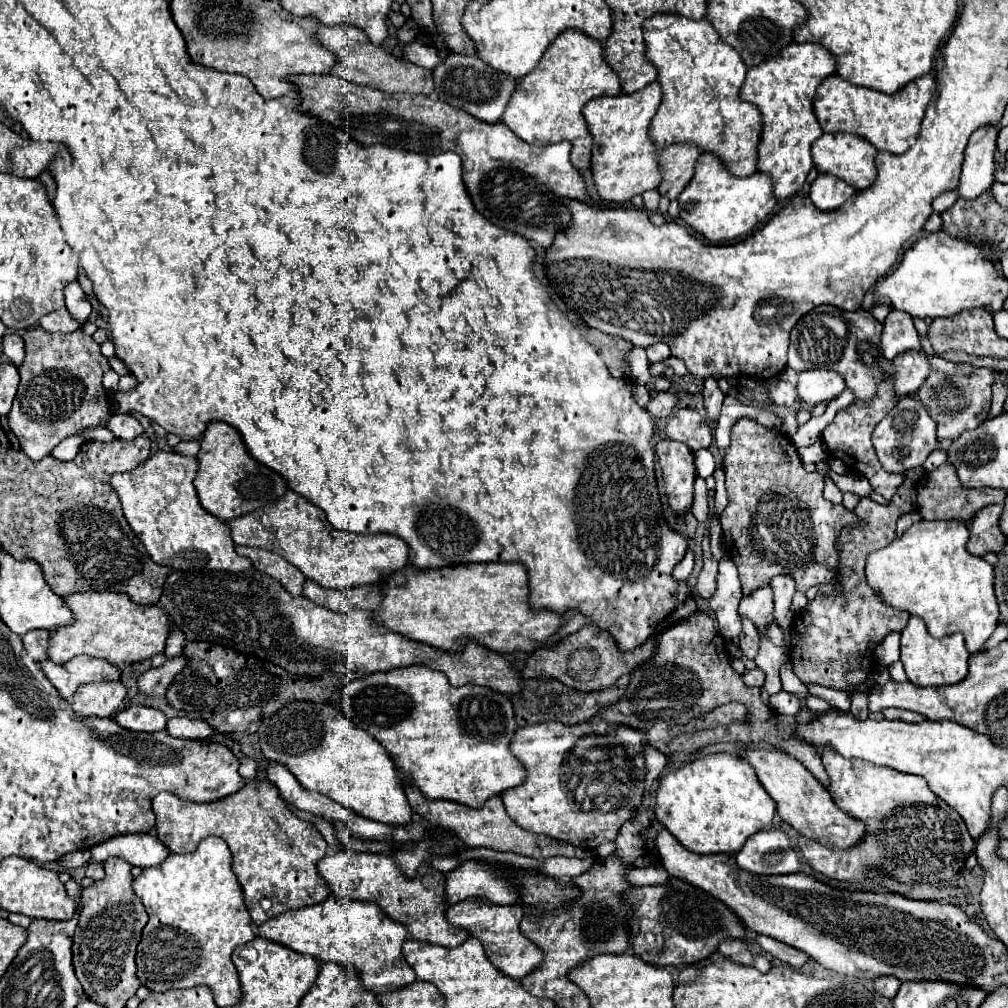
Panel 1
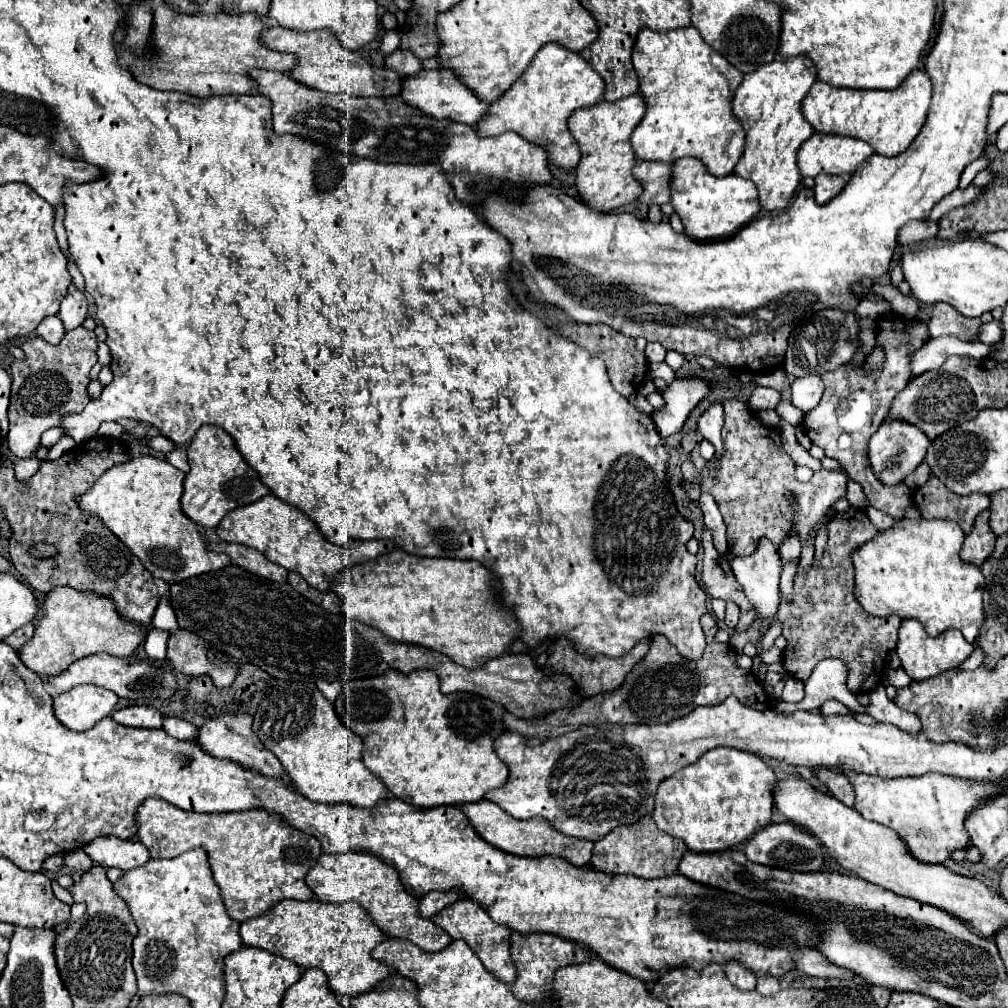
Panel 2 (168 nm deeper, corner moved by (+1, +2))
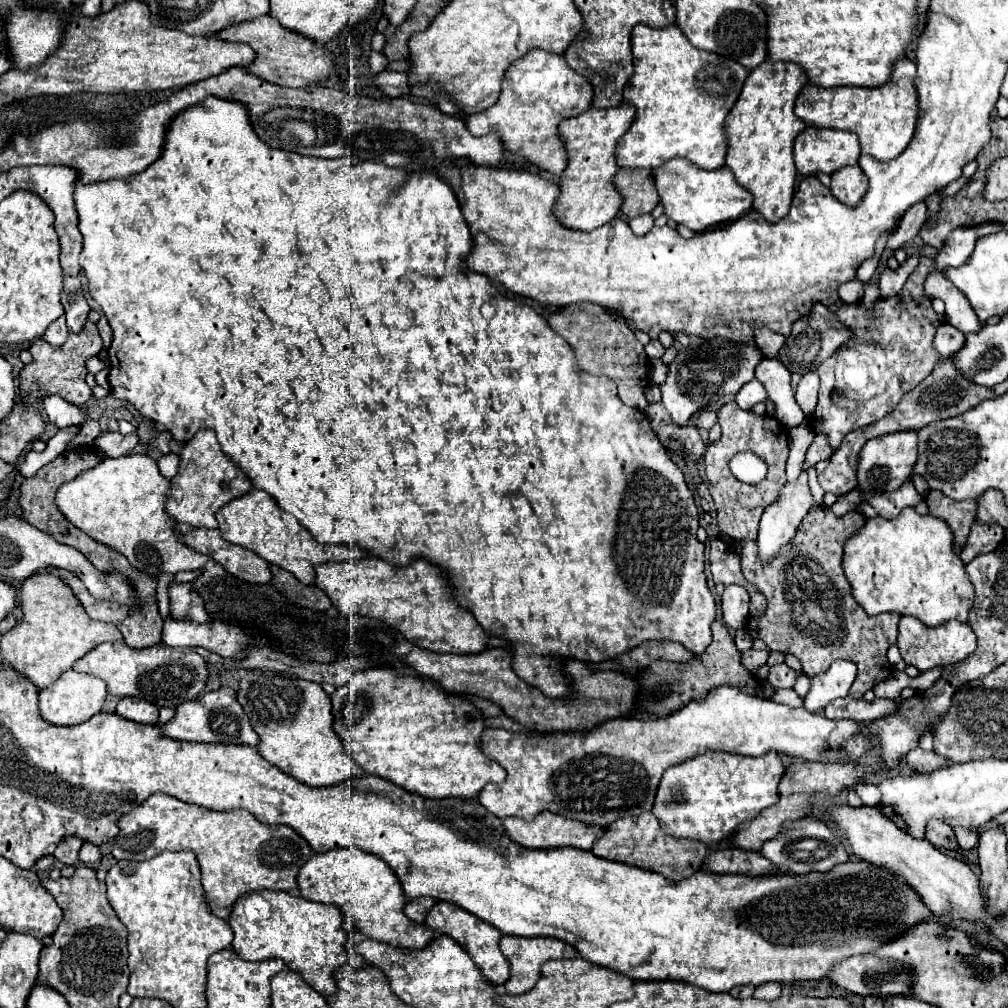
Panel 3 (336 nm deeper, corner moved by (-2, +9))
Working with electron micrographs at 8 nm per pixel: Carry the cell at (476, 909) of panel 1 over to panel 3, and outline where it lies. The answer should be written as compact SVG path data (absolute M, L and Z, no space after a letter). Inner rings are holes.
M436 902L434 908L428 912L424 924L426 924L428 928L432 928L434 932L438 932L438 934L450 936L450 938L456 940L462 948L466 948L468 954L472 956L474 964L478 964L478 968L482 970L484 978L486 978L490 984L502 986L502 984L510 978L508 960L502 956L502 952L500 952L500 948L498 948L498 940L500 940L502 934L500 934L494 926L486 924L484 920L476 918L474 914L468 914L466 910L458 908L458 906L452 904L452 902Z

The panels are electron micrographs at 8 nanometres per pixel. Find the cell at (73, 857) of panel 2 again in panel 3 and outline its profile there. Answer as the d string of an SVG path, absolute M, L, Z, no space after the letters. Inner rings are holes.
M66 836L58 848L54 850L54 858L66 866L76 866L78 864L78 852L84 842L80 842L78 836Z

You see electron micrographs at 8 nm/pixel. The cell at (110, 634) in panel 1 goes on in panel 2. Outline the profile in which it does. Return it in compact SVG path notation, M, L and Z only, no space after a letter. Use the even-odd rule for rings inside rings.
M55 587L45 595L41 613L33 639L29 639L19 651L21 661L39 675L59 675L77 659L93 653L129 657L149 635L149 629L141 627L141 623L121 619L119 611L113 607L113 599L93 591Z

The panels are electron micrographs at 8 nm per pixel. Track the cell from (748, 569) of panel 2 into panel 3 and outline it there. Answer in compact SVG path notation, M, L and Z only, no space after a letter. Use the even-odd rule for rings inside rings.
M802 472L796 482L786 482L786 486L780 490L780 496L764 510L760 520L760 530L758 530L758 556L762 560L772 560L776 552L784 544L788 544L788 540L794 538L800 522L804 520L804 516L810 512L812 506L814 506L814 498L808 486L808 474Z

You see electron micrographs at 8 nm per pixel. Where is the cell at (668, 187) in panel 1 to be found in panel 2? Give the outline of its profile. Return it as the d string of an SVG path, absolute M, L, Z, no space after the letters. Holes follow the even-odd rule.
M641 161L635 165L633 175L643 183L641 203L663 205L671 199L671 167L671 161Z

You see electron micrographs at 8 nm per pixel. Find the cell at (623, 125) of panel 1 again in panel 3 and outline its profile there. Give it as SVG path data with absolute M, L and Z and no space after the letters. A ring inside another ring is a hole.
M616 106L616 108L590 108L576 118L562 120L558 126L558 134L564 142L568 154L568 166L560 176L560 194L554 206L554 216L560 220L564 228L578 232L592 232L598 226L604 226L612 218L616 218L622 198L616 192L612 178L618 172L618 164L614 158L614 148L620 136L626 134L634 120L632 106Z

